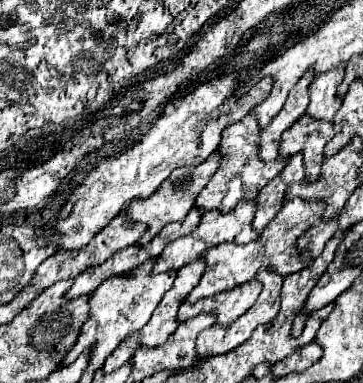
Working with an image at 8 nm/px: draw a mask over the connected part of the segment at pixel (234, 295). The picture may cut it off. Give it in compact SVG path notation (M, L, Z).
M253 278L225 294L215 294L213 298L203 298L195 304L181 304L177 312L177 322L185 322L199 314L213 314L217 318L217 326L233 324L241 314L245 314L257 300L261 292L261 284Z

